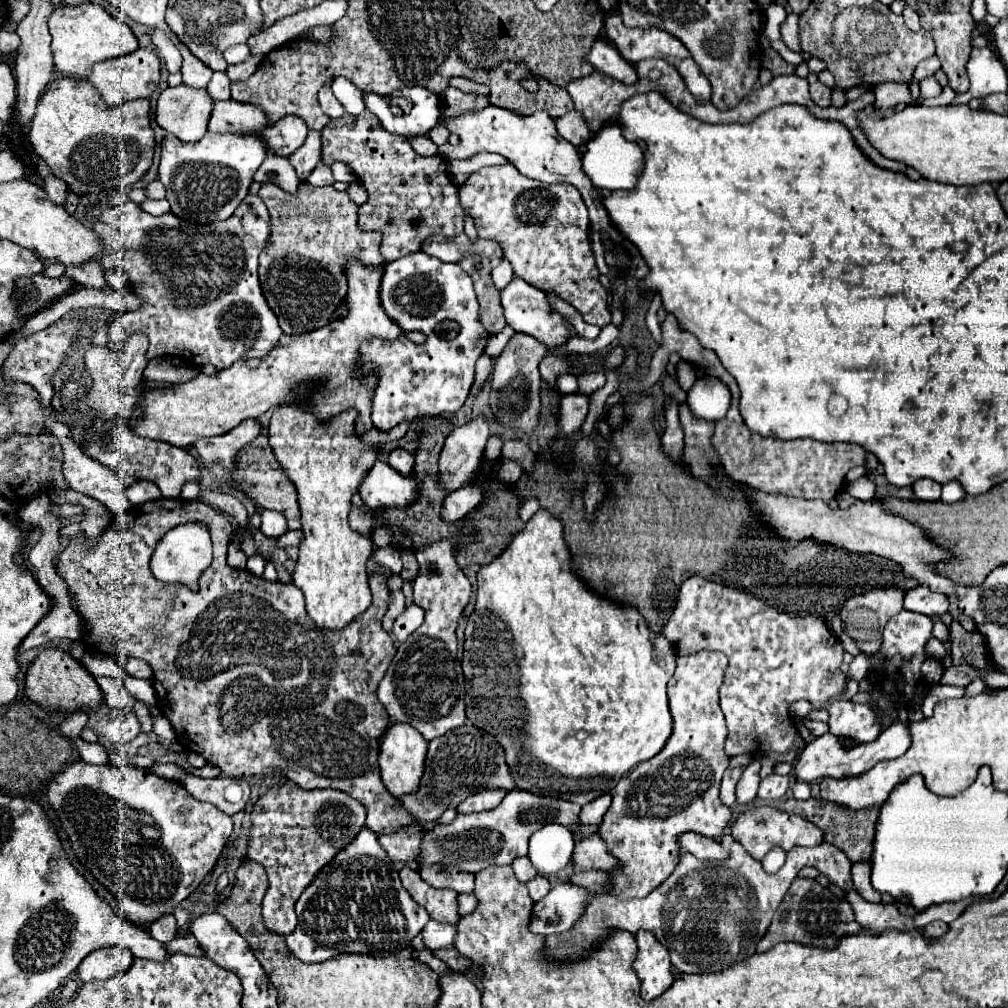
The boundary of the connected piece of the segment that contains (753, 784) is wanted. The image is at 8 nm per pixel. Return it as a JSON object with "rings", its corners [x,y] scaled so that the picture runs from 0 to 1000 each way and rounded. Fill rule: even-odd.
{"rings":[[[744,756],[732,776],[730,782],[730,790],[732,790],[732,798],[742,798],[750,792],[752,786],[752,778],[754,778],[754,756]]]}

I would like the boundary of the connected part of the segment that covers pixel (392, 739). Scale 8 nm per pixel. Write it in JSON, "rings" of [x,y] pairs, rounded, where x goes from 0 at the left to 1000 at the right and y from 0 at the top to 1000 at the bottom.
{"rings":[[[391,718],[379,730],[377,742],[377,770],[383,784],[397,794],[401,788],[409,788],[417,780],[417,772],[421,768],[421,752],[423,752],[425,736],[411,724],[407,718]]]}

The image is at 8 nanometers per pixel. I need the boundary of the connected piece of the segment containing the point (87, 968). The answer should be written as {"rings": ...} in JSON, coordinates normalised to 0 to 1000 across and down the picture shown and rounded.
{"rings":[[[107,938],[101,942],[93,942],[79,958],[77,958],[77,970],[81,974],[93,974],[93,972],[107,972],[113,966],[119,966],[127,962],[133,954],[133,948],[117,938]]]}

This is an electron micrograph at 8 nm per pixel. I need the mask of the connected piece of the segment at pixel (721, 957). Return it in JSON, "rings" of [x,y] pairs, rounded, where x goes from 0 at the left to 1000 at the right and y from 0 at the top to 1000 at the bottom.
{"rings":[[[718,828],[714,836],[724,845],[722,853],[704,855],[692,853],[687,847],[677,847],[665,871],[661,871],[661,875],[657,875],[657,879],[653,879],[643,891],[615,895],[605,887],[591,889],[581,901],[581,905],[567,919],[569,927],[573,927],[577,933],[573,948],[579,948],[579,944],[583,946],[591,935],[597,935],[599,929],[609,923],[623,923],[631,927],[639,921],[645,923],[661,938],[667,948],[667,958],[671,962],[681,966],[720,962],[732,952],[736,954],[738,950],[750,944],[750,937],[760,927],[772,897],[776,895],[786,873],[798,859],[810,859],[813,867],[819,867],[825,877],[833,879],[839,885],[839,891],[845,897],[853,919],[867,925],[877,925],[879,921],[889,921],[893,925],[915,923],[925,913],[944,915],[960,899],[960,893],[938,895],[935,899],[923,899],[923,903],[917,903],[909,909],[895,909],[889,899],[881,897],[883,891],[877,891],[877,897],[863,897],[849,885],[845,877],[845,855],[841,853],[841,849],[833,841],[819,835],[808,841],[790,839],[782,845],[780,857],[772,863],[772,867],[760,867],[756,863],[756,857],[748,855],[748,851],[744,851],[744,847],[740,847],[740,843],[725,828]]]}

